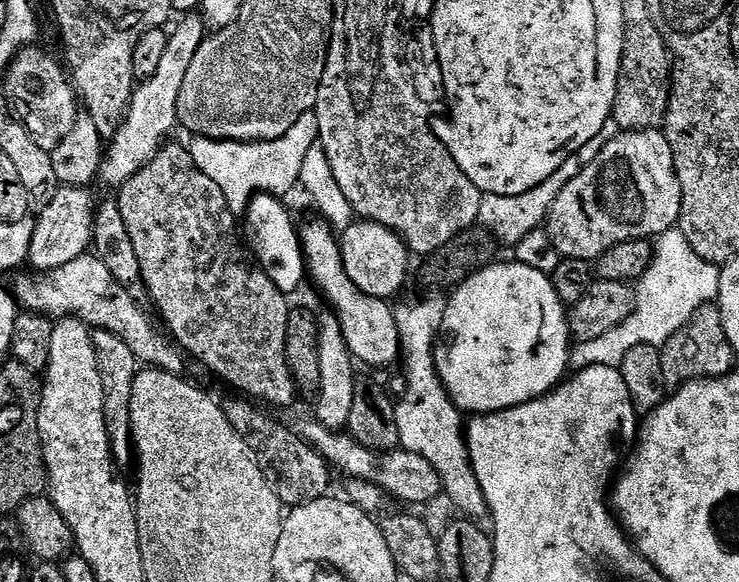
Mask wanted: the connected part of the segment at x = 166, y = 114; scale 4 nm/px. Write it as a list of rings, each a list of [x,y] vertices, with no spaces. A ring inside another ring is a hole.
[[[188,14],[188,17],[182,19],[168,35],[168,42],[161,59],[158,61],[158,66],[154,70],[152,76],[143,79],[134,89],[128,111],[124,117],[124,121],[120,128],[117,130],[115,136],[106,148],[106,155],[101,159],[99,179],[104,183],[114,186],[114,188],[123,187],[138,170],[142,169],[152,160],[153,156],[159,152],[163,142],[168,138],[166,137],[172,130],[176,128],[177,121],[177,100],[178,94],[181,92],[183,79],[186,78],[186,72],[190,68],[193,61],[194,54],[197,53],[198,46],[204,40],[206,29],[201,15]]]

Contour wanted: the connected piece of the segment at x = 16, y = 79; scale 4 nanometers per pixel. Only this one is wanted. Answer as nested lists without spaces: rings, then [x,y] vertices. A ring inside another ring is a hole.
[[[25,46],[17,52],[8,71],[3,73],[3,95],[8,101],[8,107],[15,119],[26,129],[38,146],[50,154],[58,146],[66,134],[70,134],[70,126],[78,115],[78,98],[71,83],[66,79],[65,69],[61,61],[47,56],[37,46]]]

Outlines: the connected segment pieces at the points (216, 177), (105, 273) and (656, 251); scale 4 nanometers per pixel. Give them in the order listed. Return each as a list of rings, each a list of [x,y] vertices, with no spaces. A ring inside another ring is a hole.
[[[315,111],[302,114],[290,130],[277,140],[211,140],[205,136],[197,136],[187,145],[192,155],[194,166],[206,178],[210,178],[222,190],[229,205],[243,205],[257,194],[271,194],[277,198],[287,197],[292,187],[300,184],[302,164],[312,143],[316,142],[318,122]]]
[[[88,252],[57,269],[33,271],[31,275],[18,277],[14,287],[14,299],[25,313],[36,313],[45,318],[72,316],[68,318],[76,319],[91,329],[102,328],[118,335],[128,352],[141,360],[141,365],[175,374],[184,372],[185,357],[171,343],[164,344],[163,338],[156,336],[156,328],[141,311],[141,305],[131,298],[126,287],[115,280],[107,262],[97,255]]]
[[[679,227],[669,228],[663,235],[655,239],[651,264],[647,268],[646,274],[636,282],[631,316],[614,327],[614,329],[608,330],[606,334],[602,334],[601,338],[598,338],[599,342],[614,342],[614,340],[620,340],[620,338],[612,338],[612,334],[618,332],[618,330],[622,330],[622,328],[626,328],[624,332],[628,332],[628,338],[622,338],[622,340],[630,340],[632,347],[638,345],[661,347],[682,325],[686,324],[697,309],[709,305],[717,299],[719,276],[719,265],[702,259],[690,246],[686,240],[686,236],[682,234]]]

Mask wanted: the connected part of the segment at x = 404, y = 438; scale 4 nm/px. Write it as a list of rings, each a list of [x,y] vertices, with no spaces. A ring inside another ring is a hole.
[[[435,345],[412,347],[402,356],[402,363],[406,366],[406,386],[392,412],[398,428],[399,445],[405,451],[416,453],[430,462],[440,476],[445,497],[448,496],[453,506],[462,511],[459,513],[468,518],[483,517],[486,505],[478,480],[472,473],[472,463],[468,460],[464,420],[440,380],[436,368]]]

